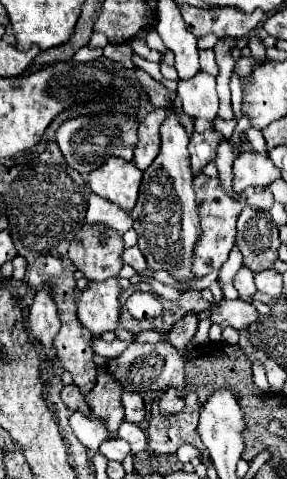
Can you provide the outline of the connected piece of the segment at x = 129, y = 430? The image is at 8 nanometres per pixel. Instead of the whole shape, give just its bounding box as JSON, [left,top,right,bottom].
[119,421,147,453]

